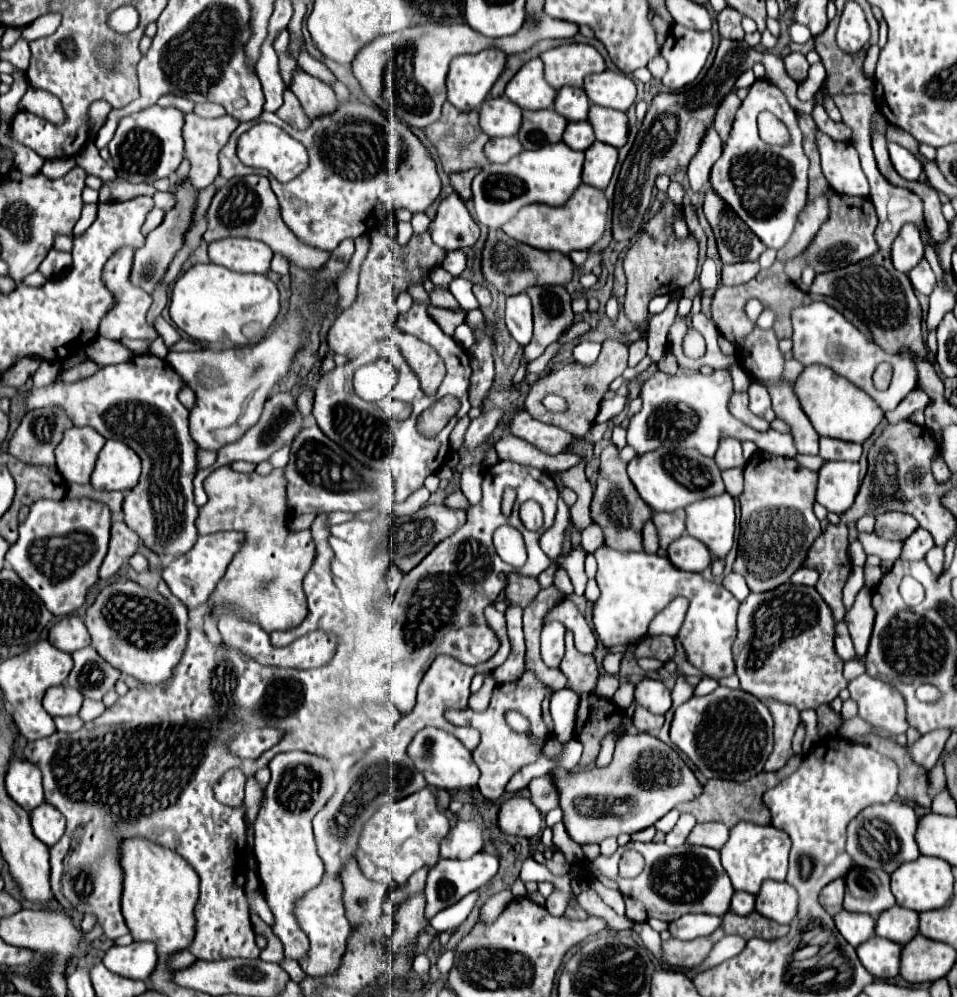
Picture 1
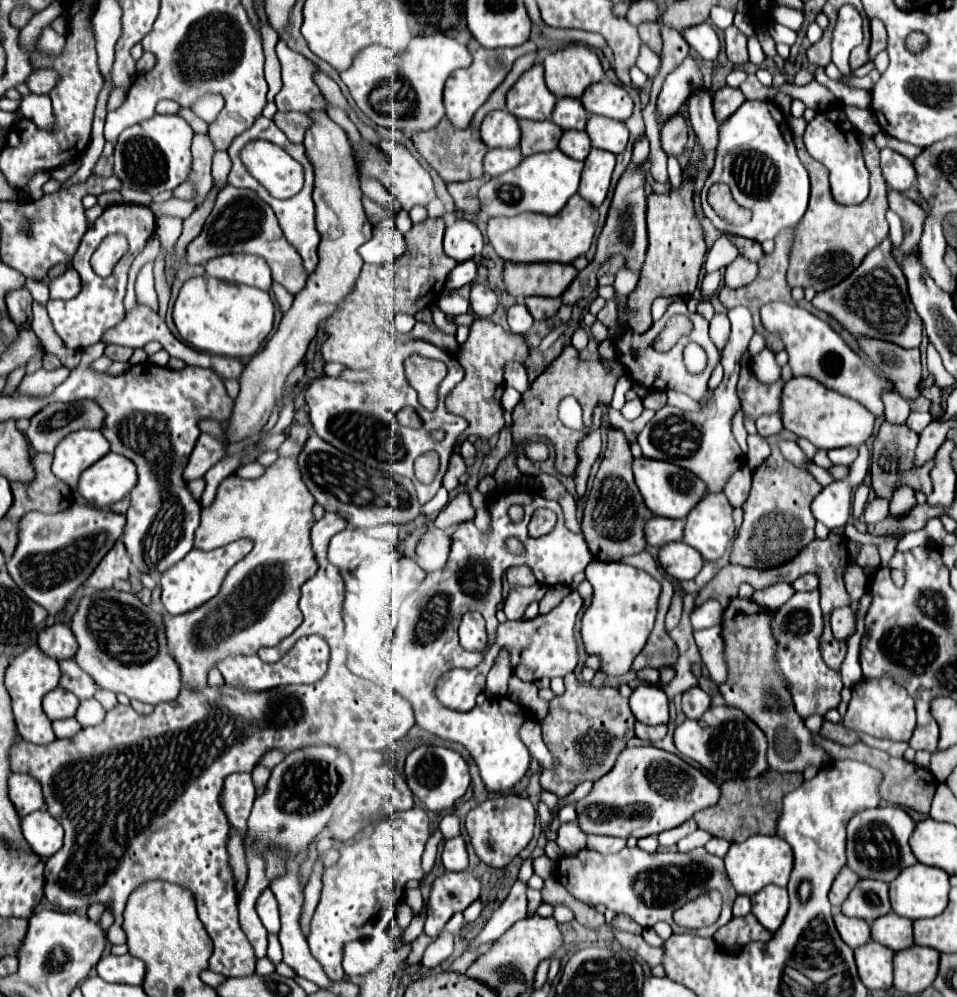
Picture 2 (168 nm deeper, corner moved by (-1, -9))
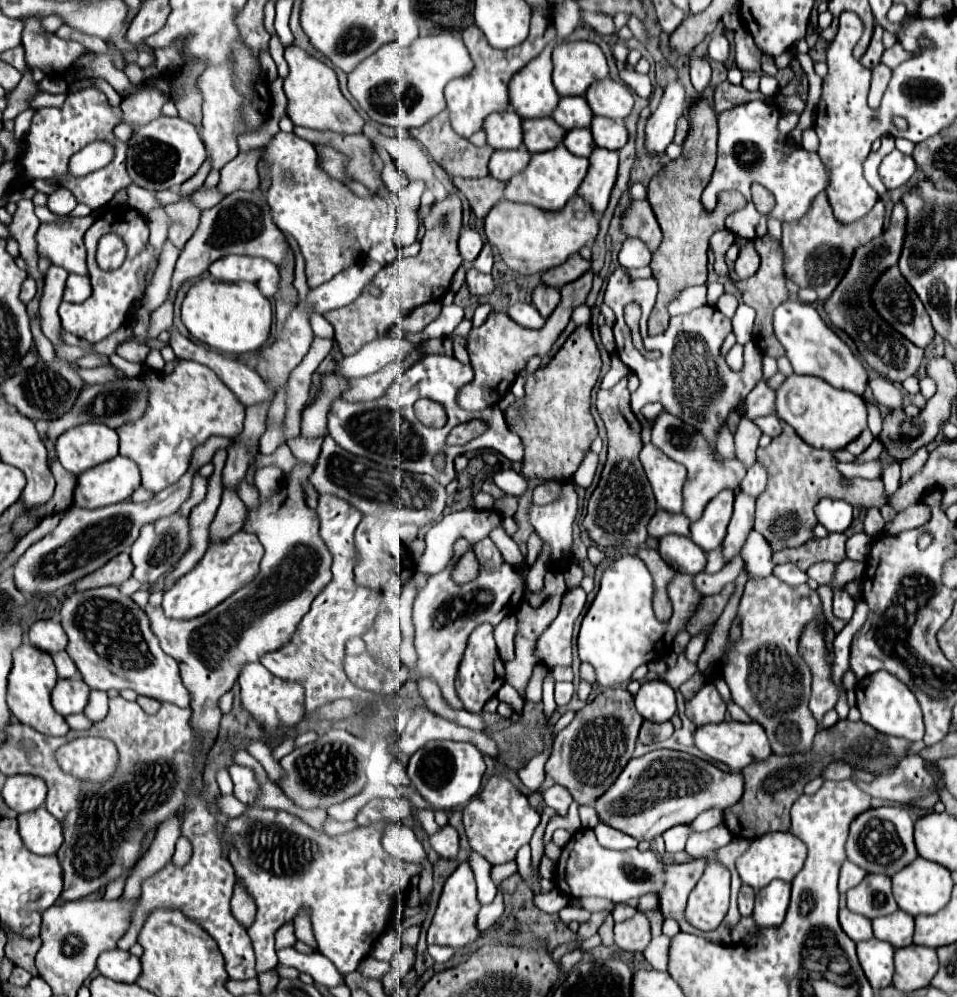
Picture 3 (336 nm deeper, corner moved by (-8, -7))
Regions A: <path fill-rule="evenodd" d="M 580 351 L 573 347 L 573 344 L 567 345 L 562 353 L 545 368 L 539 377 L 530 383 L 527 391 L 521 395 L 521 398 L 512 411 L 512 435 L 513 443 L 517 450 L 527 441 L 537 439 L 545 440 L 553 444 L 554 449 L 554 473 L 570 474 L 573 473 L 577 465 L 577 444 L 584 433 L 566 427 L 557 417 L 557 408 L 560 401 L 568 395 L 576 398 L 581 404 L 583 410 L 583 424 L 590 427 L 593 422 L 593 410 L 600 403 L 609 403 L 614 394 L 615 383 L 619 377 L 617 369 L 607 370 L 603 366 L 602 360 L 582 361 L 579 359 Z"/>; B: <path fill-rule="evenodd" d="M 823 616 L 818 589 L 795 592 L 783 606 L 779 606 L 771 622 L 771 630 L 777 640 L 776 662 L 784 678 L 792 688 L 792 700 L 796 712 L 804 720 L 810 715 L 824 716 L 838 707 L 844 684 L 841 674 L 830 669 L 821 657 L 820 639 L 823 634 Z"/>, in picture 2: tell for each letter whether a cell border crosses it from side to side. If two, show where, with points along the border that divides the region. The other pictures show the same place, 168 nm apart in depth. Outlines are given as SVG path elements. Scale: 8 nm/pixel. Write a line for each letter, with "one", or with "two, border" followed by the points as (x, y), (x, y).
A: one
B: one

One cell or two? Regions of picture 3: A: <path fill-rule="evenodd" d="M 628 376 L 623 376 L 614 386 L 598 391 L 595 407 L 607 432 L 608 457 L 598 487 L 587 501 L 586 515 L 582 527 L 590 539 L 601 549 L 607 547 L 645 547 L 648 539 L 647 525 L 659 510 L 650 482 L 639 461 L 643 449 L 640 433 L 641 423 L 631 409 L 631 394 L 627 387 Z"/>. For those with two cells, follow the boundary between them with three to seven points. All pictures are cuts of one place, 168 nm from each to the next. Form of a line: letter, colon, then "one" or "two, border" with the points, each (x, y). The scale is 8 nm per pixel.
A: one

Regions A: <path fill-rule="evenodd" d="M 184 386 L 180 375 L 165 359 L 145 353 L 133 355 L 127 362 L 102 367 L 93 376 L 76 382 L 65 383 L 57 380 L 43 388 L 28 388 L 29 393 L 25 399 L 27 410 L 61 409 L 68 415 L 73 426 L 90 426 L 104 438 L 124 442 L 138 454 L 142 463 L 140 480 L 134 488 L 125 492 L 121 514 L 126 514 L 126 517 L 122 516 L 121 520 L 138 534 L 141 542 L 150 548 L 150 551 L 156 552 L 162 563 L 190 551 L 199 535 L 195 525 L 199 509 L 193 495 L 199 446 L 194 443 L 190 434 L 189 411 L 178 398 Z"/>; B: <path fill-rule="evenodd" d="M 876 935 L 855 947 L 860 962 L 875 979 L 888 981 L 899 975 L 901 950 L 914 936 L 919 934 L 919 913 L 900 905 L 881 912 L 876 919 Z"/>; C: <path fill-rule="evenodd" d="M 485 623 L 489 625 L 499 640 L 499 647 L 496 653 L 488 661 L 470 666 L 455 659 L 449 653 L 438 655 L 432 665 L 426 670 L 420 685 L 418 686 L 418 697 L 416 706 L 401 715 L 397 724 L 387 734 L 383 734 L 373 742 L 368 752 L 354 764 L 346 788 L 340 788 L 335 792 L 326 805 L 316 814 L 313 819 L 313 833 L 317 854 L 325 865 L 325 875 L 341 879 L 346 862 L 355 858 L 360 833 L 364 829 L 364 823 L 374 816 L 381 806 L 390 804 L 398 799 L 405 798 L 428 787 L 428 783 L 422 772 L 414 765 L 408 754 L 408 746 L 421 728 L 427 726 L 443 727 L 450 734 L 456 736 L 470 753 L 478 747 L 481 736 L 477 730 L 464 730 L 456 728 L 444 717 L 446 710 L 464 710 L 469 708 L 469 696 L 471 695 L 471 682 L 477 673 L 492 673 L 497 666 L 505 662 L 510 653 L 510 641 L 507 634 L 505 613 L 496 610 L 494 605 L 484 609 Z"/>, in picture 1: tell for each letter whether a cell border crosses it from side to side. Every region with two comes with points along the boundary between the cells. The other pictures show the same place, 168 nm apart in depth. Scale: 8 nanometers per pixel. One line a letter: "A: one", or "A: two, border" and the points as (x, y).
A: one
B: two, border (876, 935), (885, 937), (903, 946)
C: one

